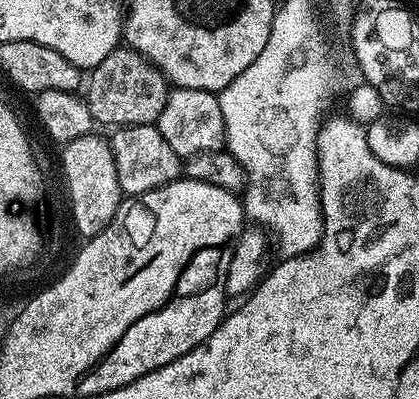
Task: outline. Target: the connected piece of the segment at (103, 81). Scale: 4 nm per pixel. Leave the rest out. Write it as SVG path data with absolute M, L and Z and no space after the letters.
M120 48L109 52L105 60L95 63L85 82L85 101L91 110L91 117L96 123L104 122L110 128L121 126L149 126L158 123L161 108L165 108L165 100L169 93L169 83L166 76L143 53L130 48Z

